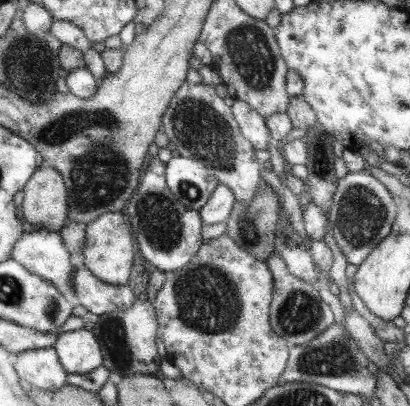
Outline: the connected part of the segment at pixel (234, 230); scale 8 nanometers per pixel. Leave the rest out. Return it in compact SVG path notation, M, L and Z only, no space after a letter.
M274 185L272 187L260 187L250 203L242 203L237 200L234 203L233 212L230 213L228 221L226 221L225 234L234 239L239 247L244 248L258 260L264 262L275 252L276 222L280 218L280 202L278 202L278 196L272 192L272 188L274 188Z

